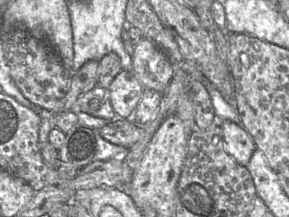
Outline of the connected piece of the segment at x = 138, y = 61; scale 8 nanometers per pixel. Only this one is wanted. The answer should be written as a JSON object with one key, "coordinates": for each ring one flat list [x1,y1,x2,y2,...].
{"coordinates":[[143,38,132,56,132,72,145,89,163,93,169,85,176,66,151,40]]}

